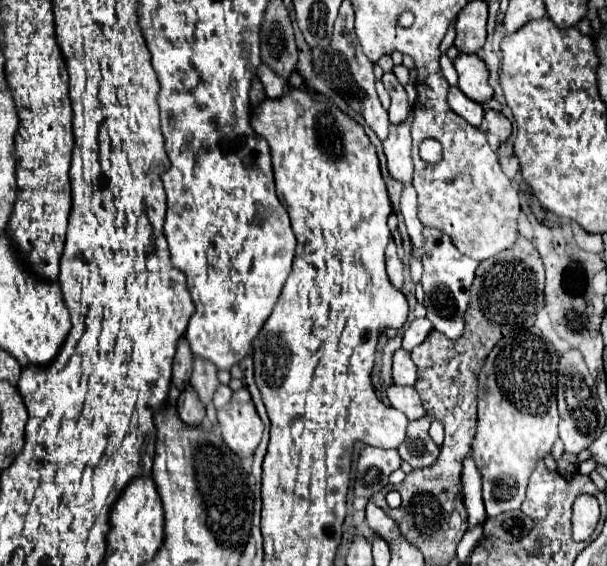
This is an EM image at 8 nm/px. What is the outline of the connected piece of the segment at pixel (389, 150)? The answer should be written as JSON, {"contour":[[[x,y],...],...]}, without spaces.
{"contour":[[[411,117],[407,125],[391,125],[387,141],[383,141],[387,169],[393,179],[403,185],[413,181],[413,159],[411,159]]]}

